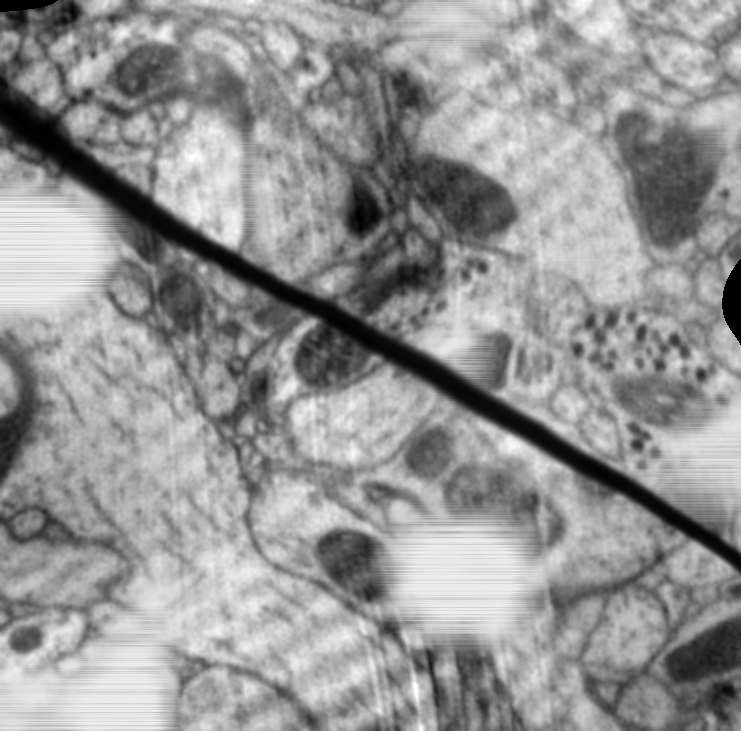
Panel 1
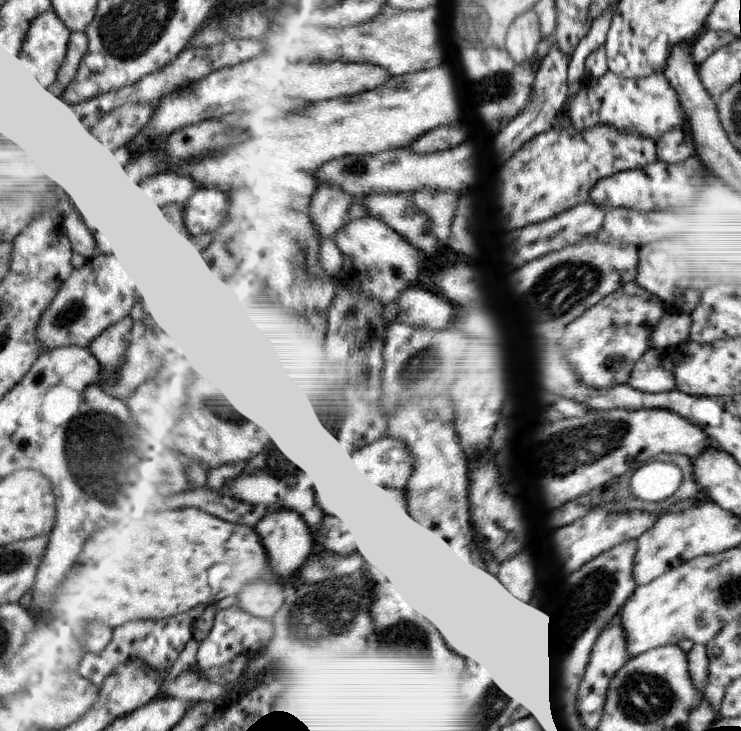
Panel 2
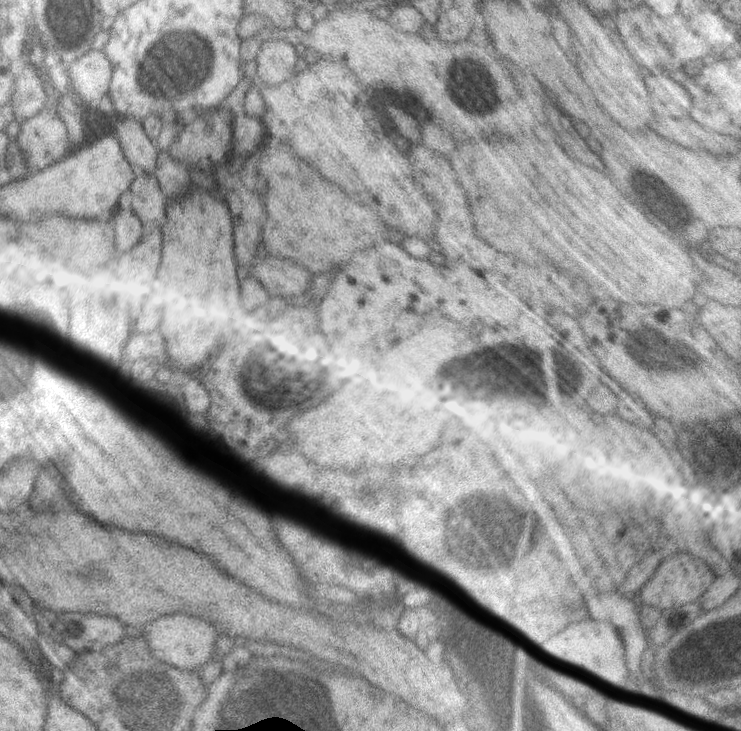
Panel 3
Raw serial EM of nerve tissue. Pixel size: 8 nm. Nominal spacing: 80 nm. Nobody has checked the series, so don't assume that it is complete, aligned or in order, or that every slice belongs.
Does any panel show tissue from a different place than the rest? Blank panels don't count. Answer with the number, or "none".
2

